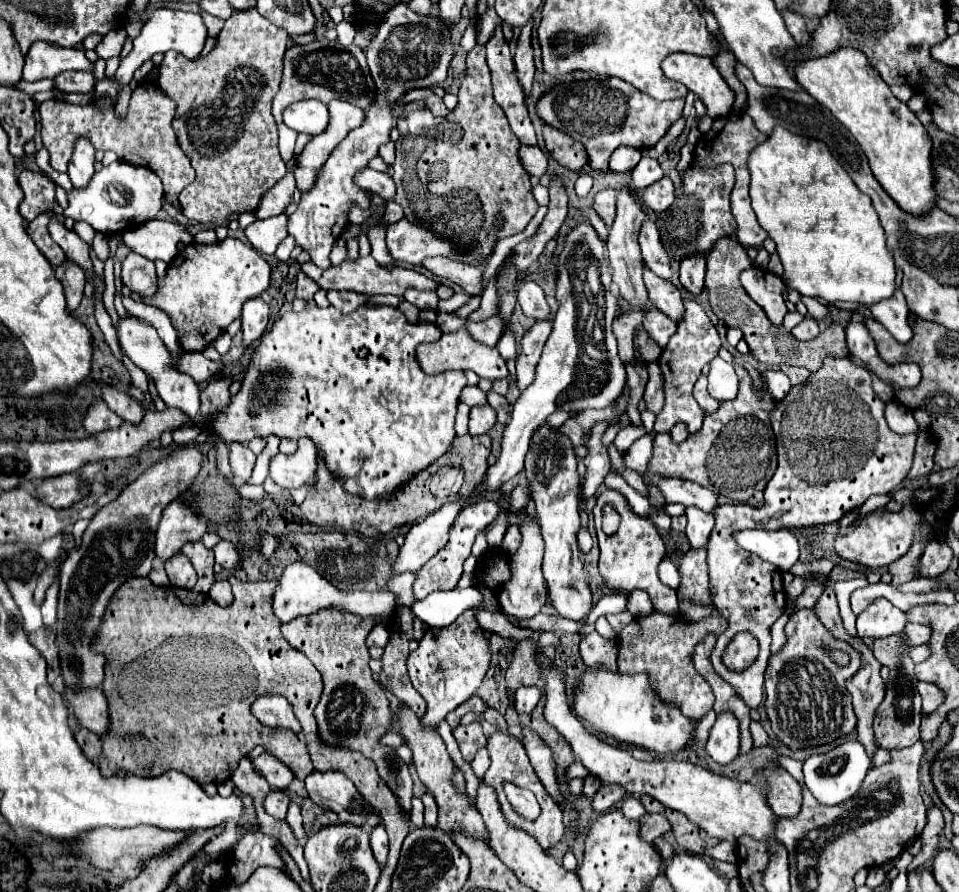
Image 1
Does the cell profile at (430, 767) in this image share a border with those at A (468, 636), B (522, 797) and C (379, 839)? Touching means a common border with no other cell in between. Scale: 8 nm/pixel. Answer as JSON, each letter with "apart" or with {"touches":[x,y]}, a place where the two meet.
{"A":{"touches":[424,726]},"B":"apart","C":"apart"}

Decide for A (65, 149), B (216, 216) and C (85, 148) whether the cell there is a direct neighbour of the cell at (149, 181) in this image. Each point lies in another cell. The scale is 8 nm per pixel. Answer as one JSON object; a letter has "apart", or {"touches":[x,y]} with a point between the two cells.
{"A":{"touches":[149,168]},"B":"apart","C":{"touches":[86,182]}}

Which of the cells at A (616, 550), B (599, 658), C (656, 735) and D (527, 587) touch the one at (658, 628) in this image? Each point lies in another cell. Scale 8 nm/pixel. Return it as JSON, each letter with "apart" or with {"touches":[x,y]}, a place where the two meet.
{"A":{"touches":[665,613]},"B":{"touches":[617,654]},"C":{"touches":[657,695]},"D":"apart"}

